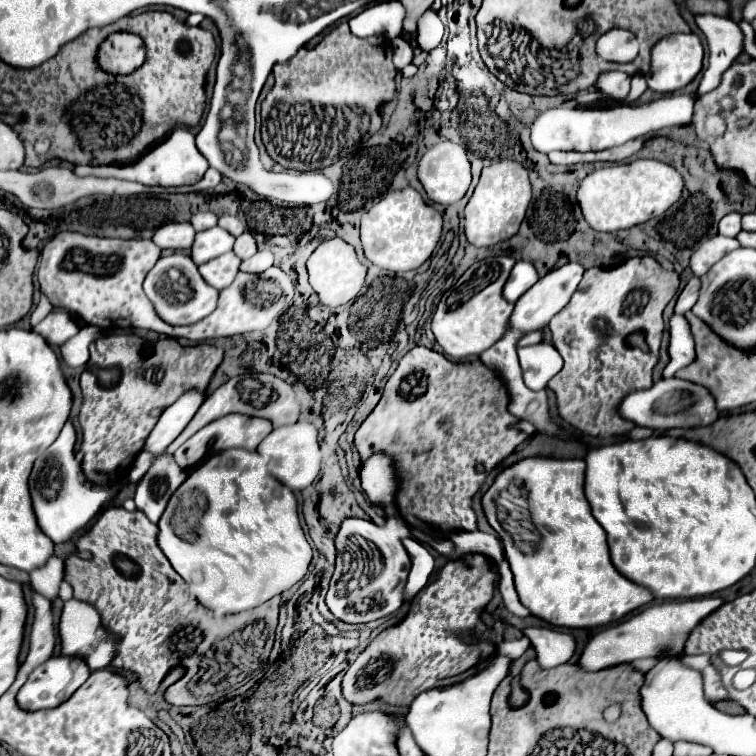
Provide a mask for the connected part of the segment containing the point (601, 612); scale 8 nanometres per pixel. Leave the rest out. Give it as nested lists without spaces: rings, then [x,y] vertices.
[[[526,457],[500,471],[498,477],[522,477],[530,493],[530,521],[540,533],[540,543],[532,555],[524,555],[514,547],[512,539],[504,535],[494,507],[484,509],[488,523],[504,539],[506,557],[522,605],[528,607],[532,615],[570,629],[608,625],[654,599],[648,589],[628,581],[612,565],[606,533],[592,517],[586,501],[585,470],[584,459]]]

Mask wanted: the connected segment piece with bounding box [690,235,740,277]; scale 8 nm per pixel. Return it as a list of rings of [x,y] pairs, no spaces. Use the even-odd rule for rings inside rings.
[[[714,235],[708,239],[702,239],[698,243],[698,247],[694,249],[692,257],[690,257],[690,269],[696,277],[704,275],[716,261],[720,261],[722,255],[738,249],[740,243],[736,239],[730,237],[722,237],[722,235]]]

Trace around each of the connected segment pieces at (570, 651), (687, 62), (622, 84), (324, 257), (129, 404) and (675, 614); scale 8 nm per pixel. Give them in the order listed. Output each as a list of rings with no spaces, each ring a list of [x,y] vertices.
[[[528,627],[524,635],[530,637],[534,649],[538,647],[538,663],[542,669],[564,665],[576,653],[576,639],[570,633],[548,627]]]
[[[694,33],[670,35],[652,49],[648,87],[656,93],[674,93],[686,87],[702,69],[702,43]]]
[[[620,71],[600,73],[600,77],[596,79],[596,89],[618,103],[624,103],[630,93],[630,77]]]
[[[340,237],[322,241],[316,247],[316,251],[310,255],[306,269],[308,269],[312,289],[316,291],[320,303],[326,307],[338,307],[338,305],[346,305],[348,301],[354,301],[360,295],[366,277],[366,267],[358,261],[354,247],[342,241]]]
[[[104,335],[90,345],[90,365],[96,365],[100,373],[84,371],[80,387],[84,403],[80,409],[82,427],[82,469],[86,477],[96,485],[118,481],[128,473],[136,455],[148,437],[148,431],[158,421],[150,411],[156,407],[166,409],[182,393],[190,389],[206,389],[216,367],[222,363],[222,349],[214,345],[182,347],[176,339],[162,339],[154,343],[154,353],[144,357],[140,353],[140,337]]]
[[[702,597],[702,599],[688,599],[688,601],[664,601],[656,603],[642,613],[630,617],[628,621],[620,625],[612,625],[598,635],[590,639],[586,645],[582,657],[580,657],[580,667],[586,671],[600,671],[612,665],[620,663],[632,663],[636,659],[670,659],[682,653],[684,643],[692,629],[708,617],[712,611],[716,611],[724,601],[720,597]]]

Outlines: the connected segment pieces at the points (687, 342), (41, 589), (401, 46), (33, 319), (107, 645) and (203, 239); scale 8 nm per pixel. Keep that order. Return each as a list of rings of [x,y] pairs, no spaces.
[[[672,315],[670,319],[670,363],[664,369],[664,377],[674,377],[676,371],[688,367],[696,359],[694,335],[690,331],[690,323],[684,315]]]
[[[54,555],[44,567],[30,571],[30,585],[50,603],[58,597],[58,587],[62,579],[64,579],[64,561],[58,555]]]
[[[398,37],[398,39],[392,41],[392,45],[394,45],[394,65],[396,65],[396,69],[402,69],[408,63],[412,63],[412,47],[410,47],[408,41]]]
[[[42,293],[42,295],[40,295],[40,301],[38,301],[38,305],[36,305],[36,309],[34,309],[32,315],[30,315],[30,323],[32,323],[32,327],[38,325],[38,323],[40,323],[52,309],[54,309],[52,303],[50,303],[48,297]]]
[[[70,599],[64,603],[64,655],[86,659],[98,649],[94,669],[108,667],[116,651],[116,637],[108,635],[100,625],[98,611],[82,601]]]
[[[218,225],[212,229],[200,231],[196,233],[196,239],[192,245],[192,261],[196,265],[202,265],[214,257],[220,257],[232,251],[232,245],[234,245],[234,237]]]

